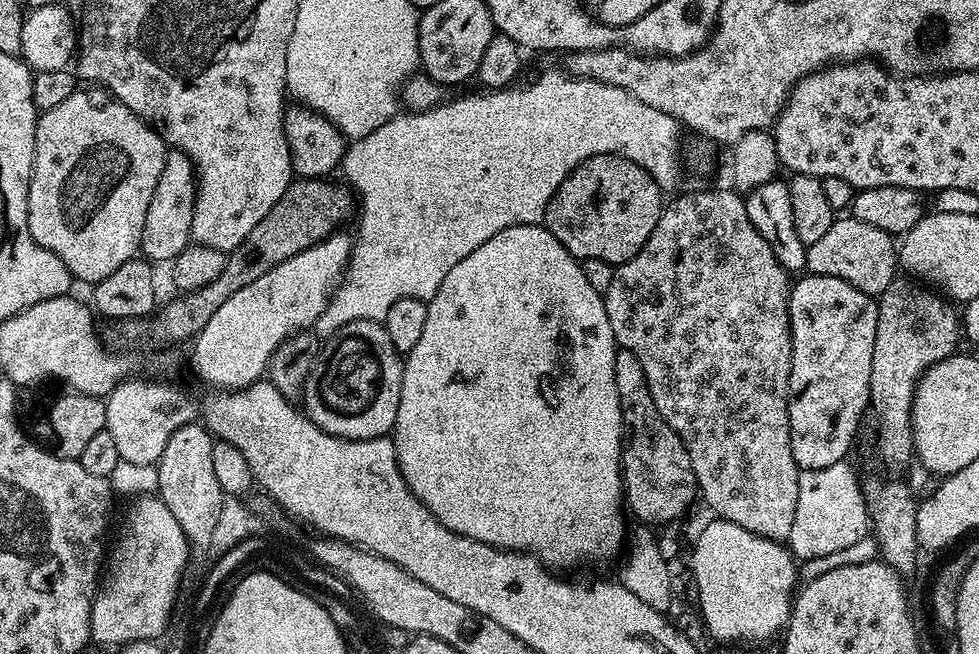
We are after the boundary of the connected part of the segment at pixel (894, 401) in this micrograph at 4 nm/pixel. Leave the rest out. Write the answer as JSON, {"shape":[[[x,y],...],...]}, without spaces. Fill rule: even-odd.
{"shape":[[[897,278],[878,298],[874,362],[870,366],[870,420],[876,427],[876,452],[884,464],[900,468],[913,463],[912,403],[916,386],[928,369],[957,351],[962,320],[943,295],[908,278]]]}

